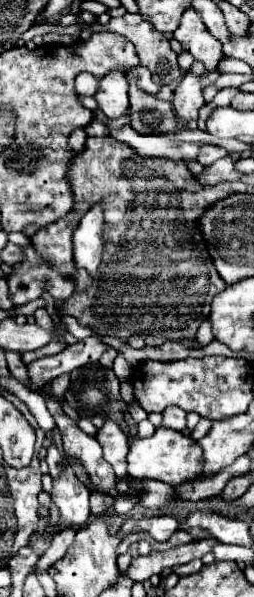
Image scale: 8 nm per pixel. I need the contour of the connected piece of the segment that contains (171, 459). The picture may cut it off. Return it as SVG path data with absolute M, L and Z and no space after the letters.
M157 427L149 439L135 433L129 435L127 471L133 479L155 479L169 485L181 485L201 473L201 447L191 437L165 427Z

